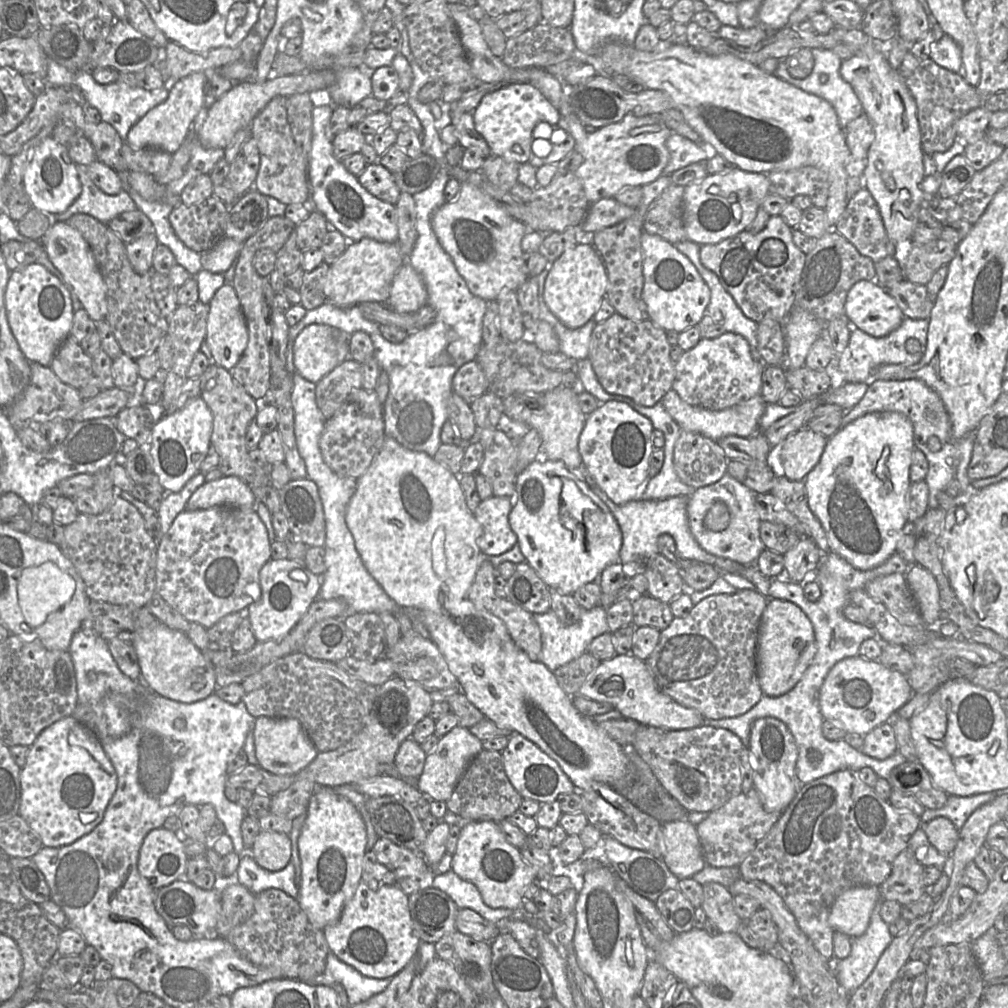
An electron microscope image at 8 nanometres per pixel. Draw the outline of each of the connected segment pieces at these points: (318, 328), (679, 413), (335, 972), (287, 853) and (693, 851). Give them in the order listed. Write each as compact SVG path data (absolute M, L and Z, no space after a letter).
M326 324L307 325L294 341L295 371L306 380L316 384L349 358L350 336Z
M674 390L667 392L661 402L682 430L701 434L716 442L726 436L751 437L756 434L760 431L759 420L767 405L761 395L757 394L731 407L709 410L689 405Z
M333 953L326 958L325 971L312 980L312 985L343 985L347 992L350 1006L364 1002L370 997L383 992L390 979L378 979L362 975L354 967L338 959Z
M260 831L248 853L268 871L284 869L291 860L291 841L285 833Z
M687 819L661 824L664 855L661 859L679 879L690 878L707 862L696 827Z

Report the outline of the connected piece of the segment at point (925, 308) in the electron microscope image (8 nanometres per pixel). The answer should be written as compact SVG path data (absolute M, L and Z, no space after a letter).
M903 279L883 287L896 301L906 318L928 320L934 306L925 285L913 284Z

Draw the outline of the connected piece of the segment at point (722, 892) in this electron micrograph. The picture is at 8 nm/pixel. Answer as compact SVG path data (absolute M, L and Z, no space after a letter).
M709 882L703 885L703 890L702 908L707 918L717 925L720 933L737 932L743 920L734 910L734 896L729 889L717 882Z

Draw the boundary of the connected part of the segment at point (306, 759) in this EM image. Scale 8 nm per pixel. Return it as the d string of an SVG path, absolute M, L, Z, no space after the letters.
M261 716L253 722L255 755L260 767L276 775L294 775L307 767L318 755L302 724L295 718Z

